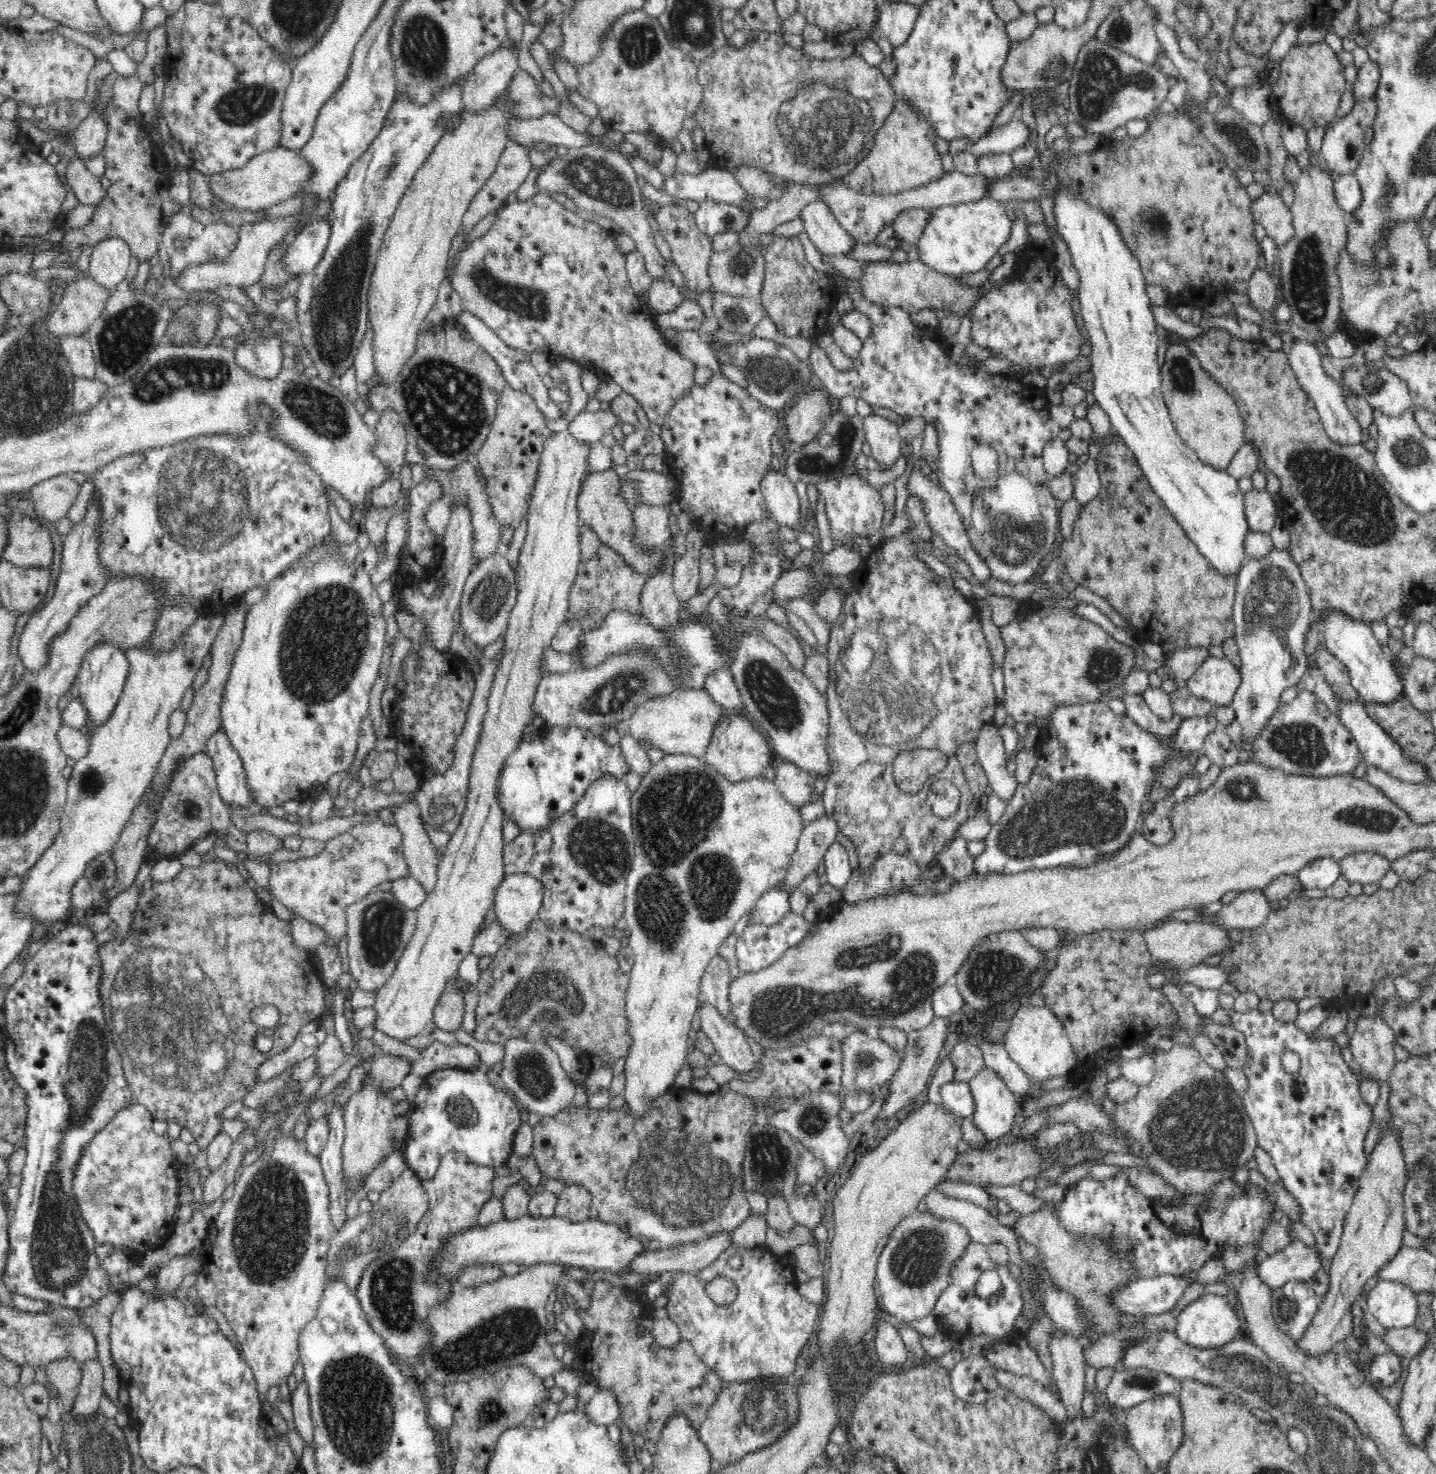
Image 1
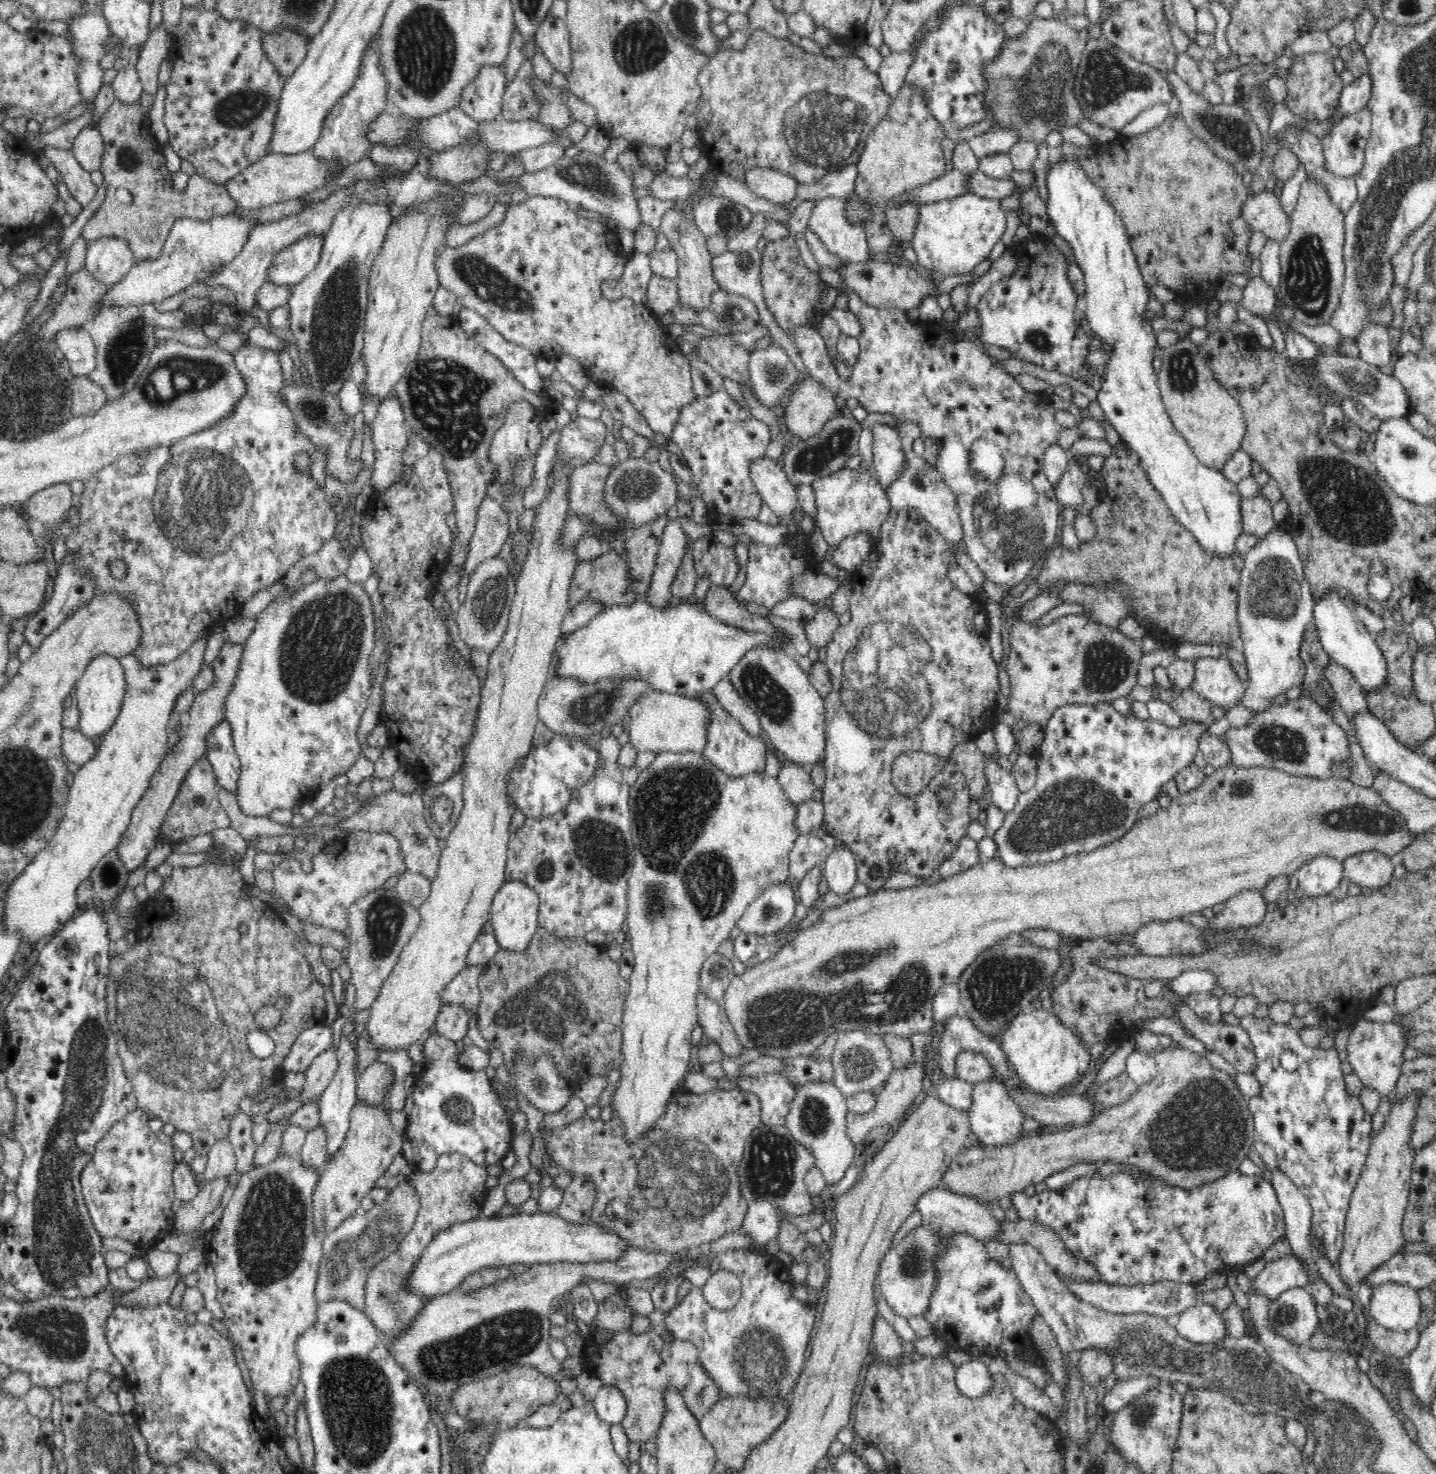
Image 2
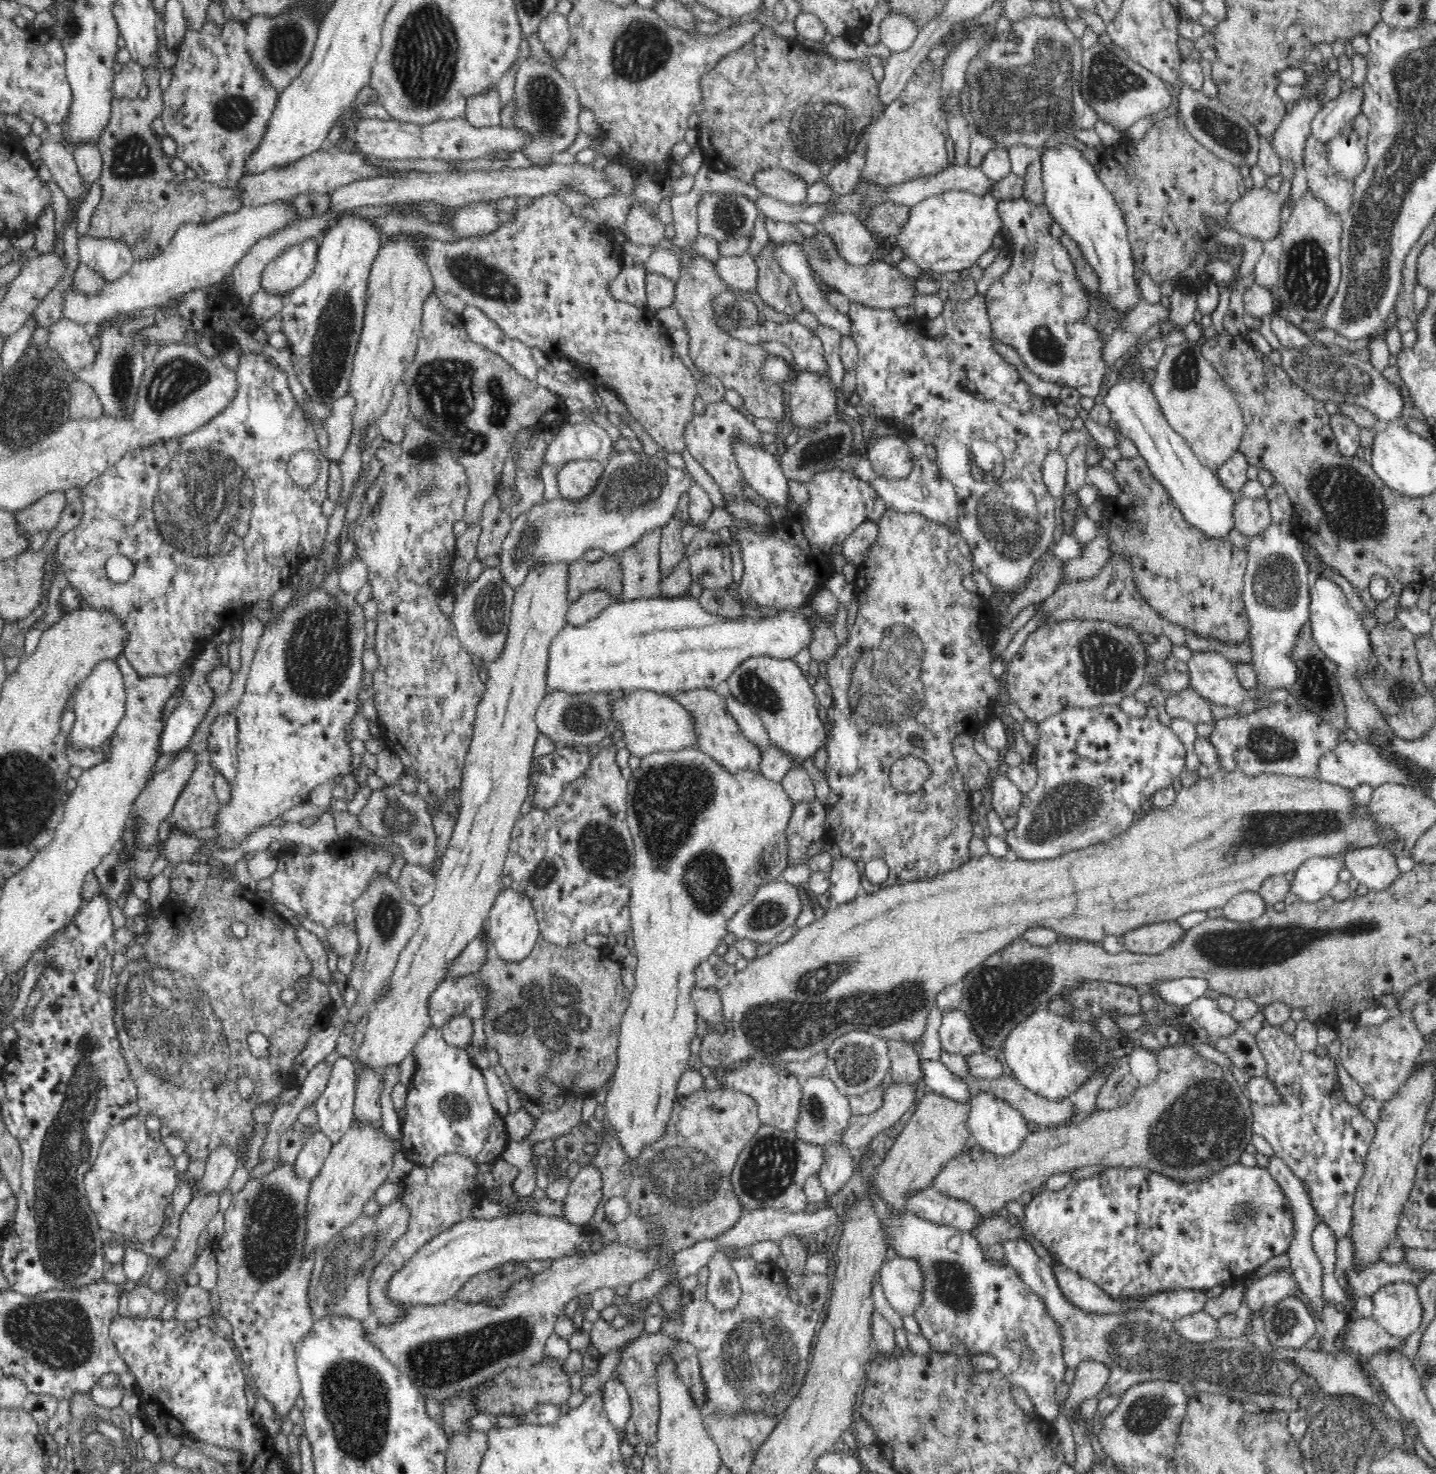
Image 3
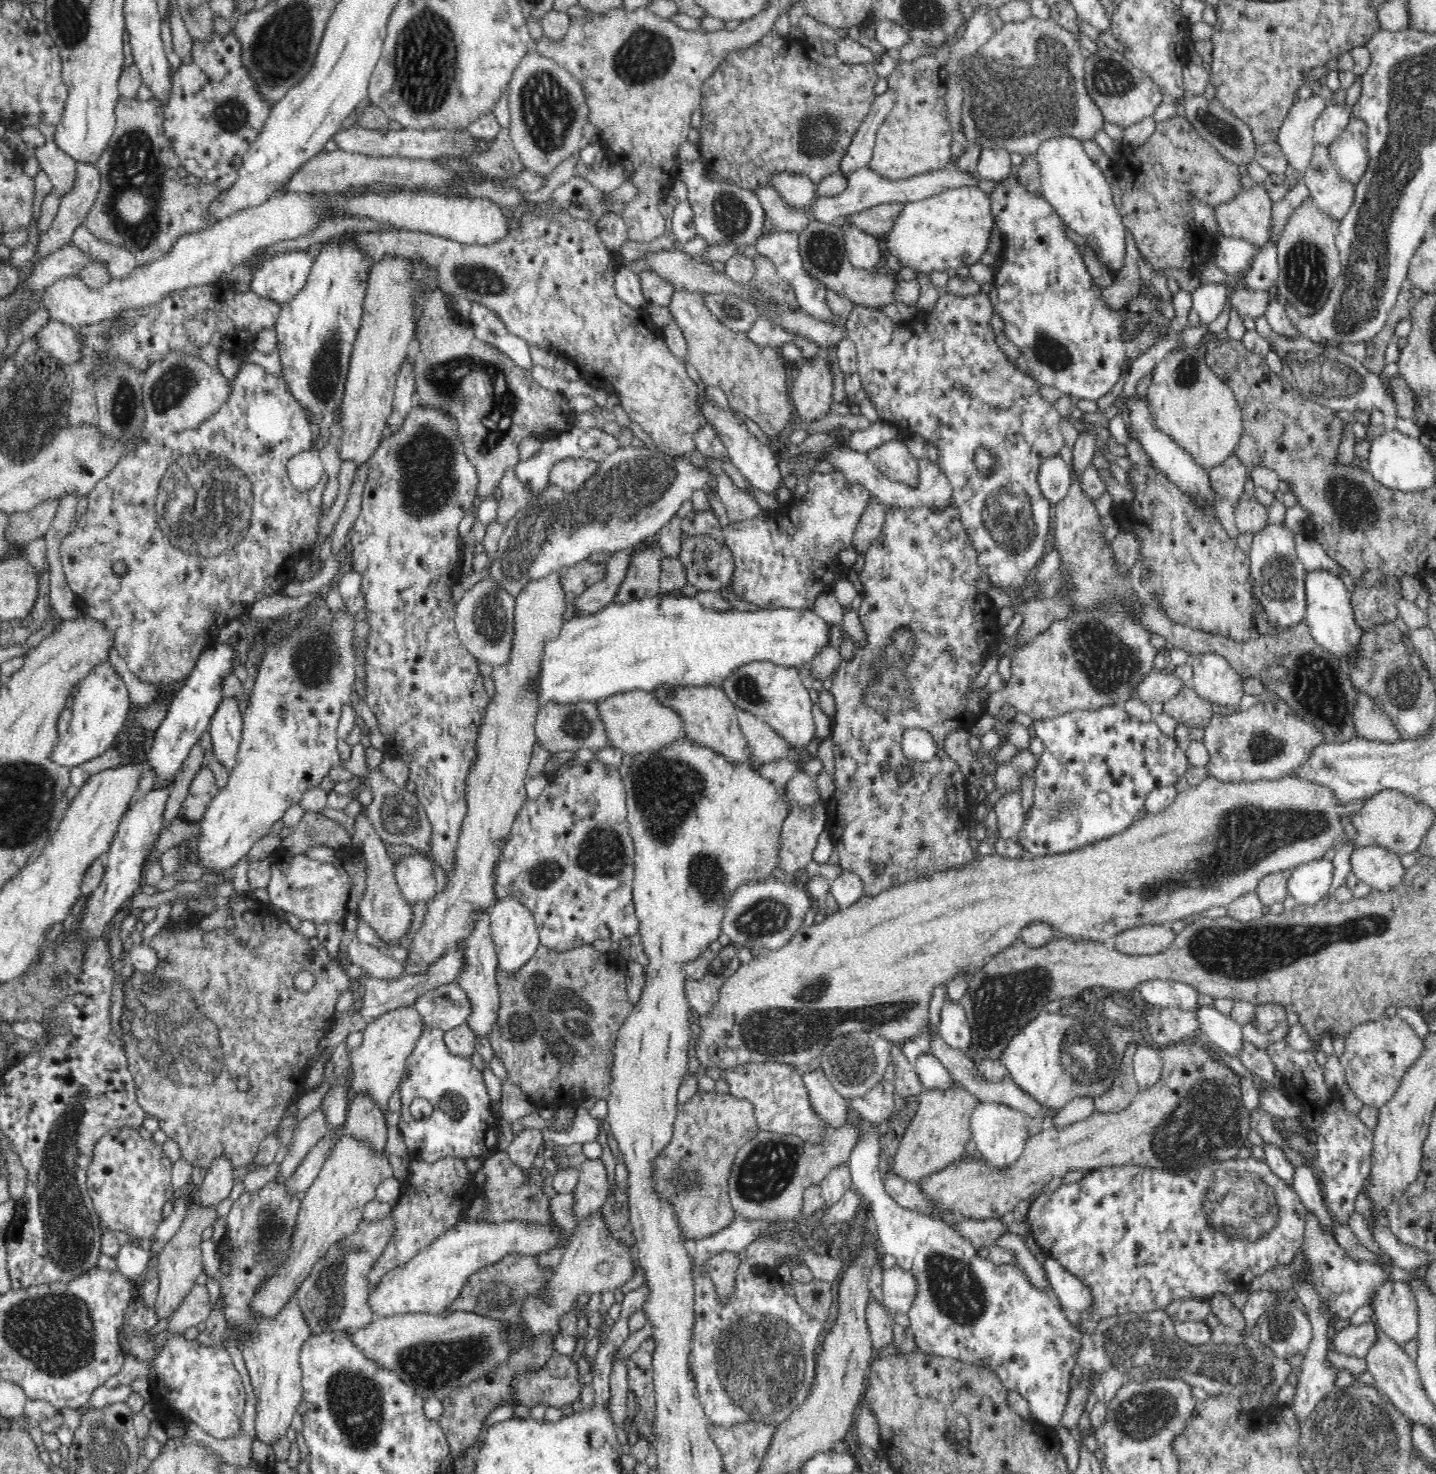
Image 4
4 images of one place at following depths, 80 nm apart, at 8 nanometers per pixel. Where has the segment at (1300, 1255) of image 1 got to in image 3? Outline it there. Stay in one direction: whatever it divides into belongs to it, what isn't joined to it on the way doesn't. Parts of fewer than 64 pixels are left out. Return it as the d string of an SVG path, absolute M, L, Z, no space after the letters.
M1272 1273L1247 1287L1244 1300L1250 1314L1255 1314L1292 1296L1294 1292L1296 1283L1292 1279L1292 1273Z

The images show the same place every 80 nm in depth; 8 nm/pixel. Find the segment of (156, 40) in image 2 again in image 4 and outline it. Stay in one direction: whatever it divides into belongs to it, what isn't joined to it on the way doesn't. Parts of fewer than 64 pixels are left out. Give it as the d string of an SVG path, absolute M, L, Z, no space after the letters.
M120 96L115 108L114 135L101 154L96 167L100 173L100 188L94 206L88 211L84 225L99 241L124 247L134 256L137 266L149 265L169 253L177 239L184 234L196 233L206 227L206 220L188 220L188 204L184 202L182 183L178 177L181 166L178 155L172 151L163 126L163 109L156 99L142 101L137 97Z

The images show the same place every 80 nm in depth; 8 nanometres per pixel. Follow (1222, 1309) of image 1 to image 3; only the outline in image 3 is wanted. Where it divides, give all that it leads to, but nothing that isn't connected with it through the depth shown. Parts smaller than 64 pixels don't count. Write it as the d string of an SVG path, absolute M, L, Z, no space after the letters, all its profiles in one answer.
M1196 1311L1191 1315L1184 1315L1179 1318L1178 1324L1173 1322L1175 1331L1186 1340L1195 1343L1205 1343L1212 1340L1217 1340L1216 1320L1212 1320L1206 1312Z

